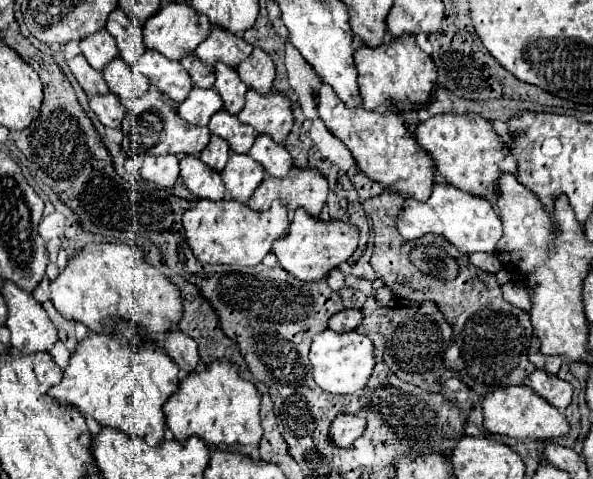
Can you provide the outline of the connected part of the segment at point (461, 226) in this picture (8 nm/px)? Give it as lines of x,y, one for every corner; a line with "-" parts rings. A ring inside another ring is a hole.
436,183
432,197
426,203
414,199
404,201
404,213
400,213
398,217
398,231
404,239
418,239
428,233
442,235
446,241
456,245
458,251
464,255
472,255
478,251
494,253
496,243
502,237
502,221
496,215
490,201
474,197
452,185

